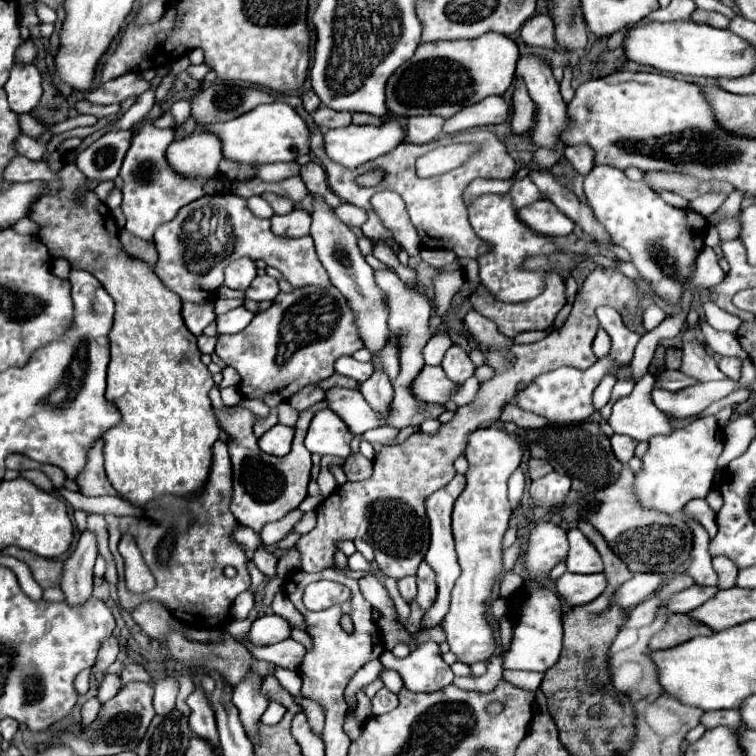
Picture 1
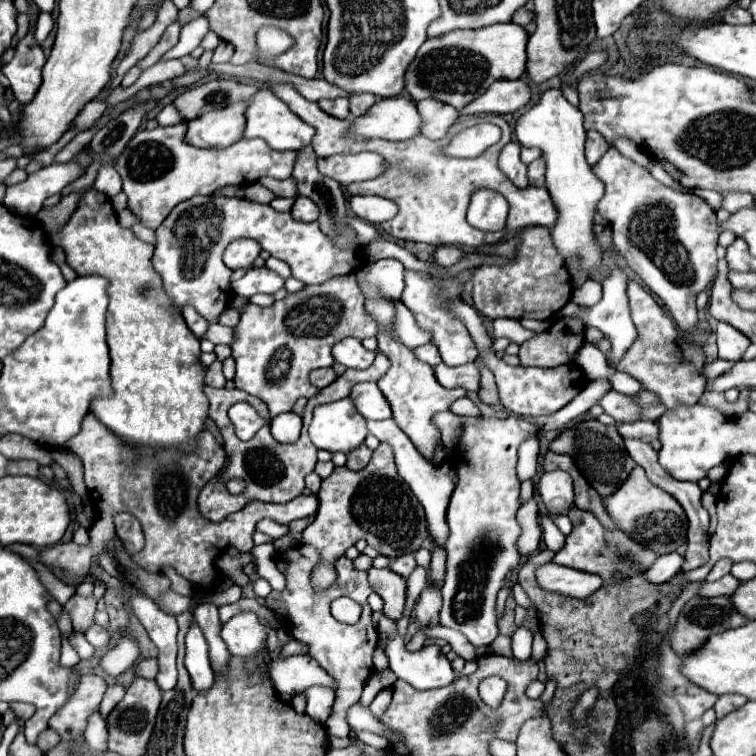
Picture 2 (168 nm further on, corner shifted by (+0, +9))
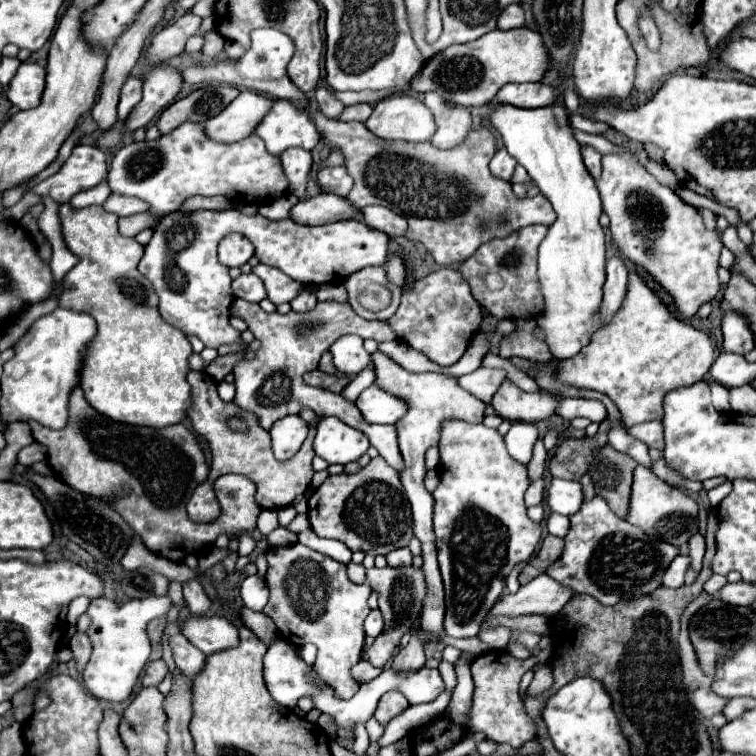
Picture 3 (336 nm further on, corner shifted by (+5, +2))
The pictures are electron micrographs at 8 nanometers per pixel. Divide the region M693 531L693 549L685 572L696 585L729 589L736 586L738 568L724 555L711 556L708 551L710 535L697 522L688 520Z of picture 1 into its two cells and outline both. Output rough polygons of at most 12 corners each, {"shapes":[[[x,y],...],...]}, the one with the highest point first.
{"shapes":[[[697,522],[692,555],[685,572],[696,585],[718,587],[708,551],[710,535]],[[724,555],[712,556],[718,588],[736,586],[738,568]]]}

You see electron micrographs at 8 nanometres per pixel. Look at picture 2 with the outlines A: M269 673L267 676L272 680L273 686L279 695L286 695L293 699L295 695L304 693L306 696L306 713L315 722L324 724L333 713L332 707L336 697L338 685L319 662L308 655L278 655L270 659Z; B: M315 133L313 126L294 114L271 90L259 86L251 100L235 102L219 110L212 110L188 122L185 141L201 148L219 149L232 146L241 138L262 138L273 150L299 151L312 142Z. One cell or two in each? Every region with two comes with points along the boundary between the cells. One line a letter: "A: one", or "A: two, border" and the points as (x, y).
A: two, border (304, 693), (309, 687), (317, 685), (326, 686), (335, 693)
B: two, border (248, 101), (244, 113), (244, 137)

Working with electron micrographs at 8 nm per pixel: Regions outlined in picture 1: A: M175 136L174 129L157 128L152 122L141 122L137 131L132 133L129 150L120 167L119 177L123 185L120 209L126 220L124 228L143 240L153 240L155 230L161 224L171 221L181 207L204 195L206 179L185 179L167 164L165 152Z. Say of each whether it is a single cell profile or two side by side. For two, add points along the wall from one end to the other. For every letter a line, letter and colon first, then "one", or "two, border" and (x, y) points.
A: one

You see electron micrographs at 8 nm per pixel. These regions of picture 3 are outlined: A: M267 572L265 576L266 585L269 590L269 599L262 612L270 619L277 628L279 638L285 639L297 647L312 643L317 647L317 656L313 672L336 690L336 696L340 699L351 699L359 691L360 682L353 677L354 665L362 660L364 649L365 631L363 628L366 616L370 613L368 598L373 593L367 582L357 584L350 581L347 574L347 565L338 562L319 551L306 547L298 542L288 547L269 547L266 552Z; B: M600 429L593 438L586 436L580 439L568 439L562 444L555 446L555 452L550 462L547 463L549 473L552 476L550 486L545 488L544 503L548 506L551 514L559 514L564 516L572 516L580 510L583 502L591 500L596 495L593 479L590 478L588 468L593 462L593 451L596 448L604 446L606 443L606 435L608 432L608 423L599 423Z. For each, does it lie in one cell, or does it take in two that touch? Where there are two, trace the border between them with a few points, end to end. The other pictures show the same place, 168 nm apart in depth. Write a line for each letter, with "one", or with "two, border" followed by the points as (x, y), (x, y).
A: one
B: two, border (552, 478), (559, 477), (576, 480), (581, 487), (583, 501)

